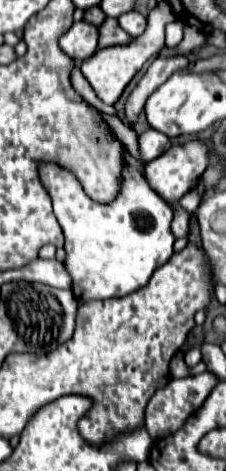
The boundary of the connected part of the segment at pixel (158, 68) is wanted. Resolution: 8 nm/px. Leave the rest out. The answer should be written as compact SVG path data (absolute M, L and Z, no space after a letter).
M174 55L174 57L158 57L148 71L144 73L144 77L140 79L140 83L136 85L136 89L130 93L128 103L126 103L126 119L130 125L134 125L138 113L142 111L146 99L180 67L186 67L188 59L184 55Z

